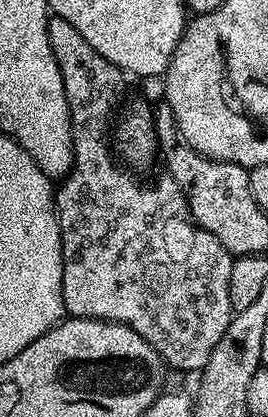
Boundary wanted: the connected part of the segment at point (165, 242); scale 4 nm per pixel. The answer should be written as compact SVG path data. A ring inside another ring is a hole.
M58 17L48 18L47 32L49 33L49 45L53 45L53 57L57 57L57 65L61 69L61 77L65 85L65 97L71 106L71 136L73 137L73 165L71 172L54 188L55 212L59 218L59 228L61 229L61 253L63 254L63 276L61 277L61 297L63 298L63 310L68 316L77 319L105 319L108 323L123 323L133 333L145 337L149 341L152 349L163 358L164 364L168 368L176 367L179 371L192 371L198 373L202 371L204 365L209 361L209 353L213 353L213 348L217 346L217 341L221 341L221 333L229 329L229 321L232 317L231 302L229 301L229 269L233 262L233 256L227 252L225 245L213 237L205 229L201 229L198 223L191 217L191 211L187 207L187 198L181 193L177 181L166 173L156 181L155 187L150 187L147 183L142 183L131 170L128 169L117 158L113 150L112 140L109 138L109 128L113 123L111 110L115 107L115 102L119 99L119 94L123 91L124 72L118 67L114 67L69 21Z

